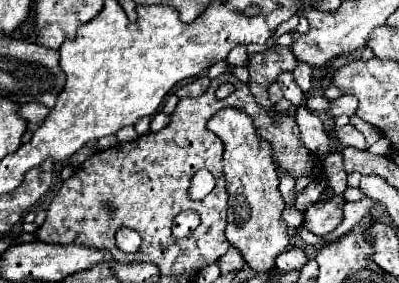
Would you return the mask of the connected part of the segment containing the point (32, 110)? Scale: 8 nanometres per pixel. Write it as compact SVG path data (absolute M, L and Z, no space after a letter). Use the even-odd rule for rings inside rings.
M23 104L23 106L19 108L19 114L29 122L27 130L29 130L29 132L35 132L35 130L45 122L45 118L47 118L47 114L49 114L49 108L43 106L43 104Z

